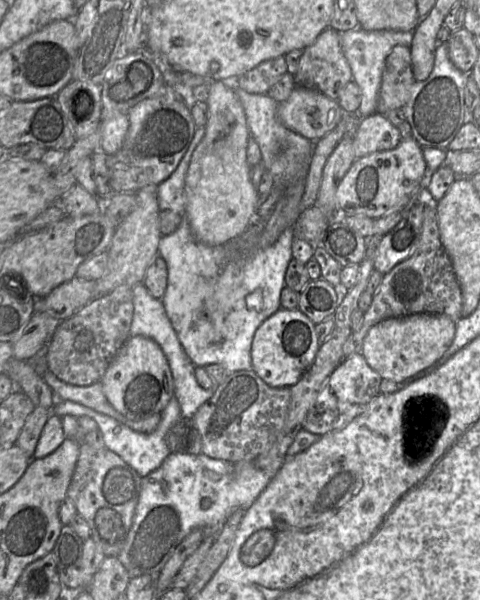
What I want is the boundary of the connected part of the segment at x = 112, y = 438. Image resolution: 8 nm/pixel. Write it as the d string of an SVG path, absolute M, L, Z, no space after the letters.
M174 395L166 408L162 411L161 421L158 427L151 433L137 432L108 415L99 413L89 407L72 401L57 400L51 408L51 412L59 417L71 415L77 419L82 416L92 418L97 423L99 430L102 432L105 447L119 455L127 464L135 469L142 478L158 469L162 465L163 461L171 454L171 450L166 441L166 435L176 423L183 420L181 418L179 402Z

